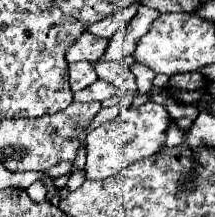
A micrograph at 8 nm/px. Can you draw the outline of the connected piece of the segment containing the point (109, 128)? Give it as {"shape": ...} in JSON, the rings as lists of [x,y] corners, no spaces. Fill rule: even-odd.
{"shape":[[[147,102],[139,108],[129,108],[121,112],[117,118],[93,128],[87,134],[87,164],[85,164],[85,178],[87,180],[103,180],[125,166],[137,162],[139,158],[149,158],[157,154],[157,150],[165,144],[167,140],[167,124],[169,124],[169,114],[161,104]]]}

